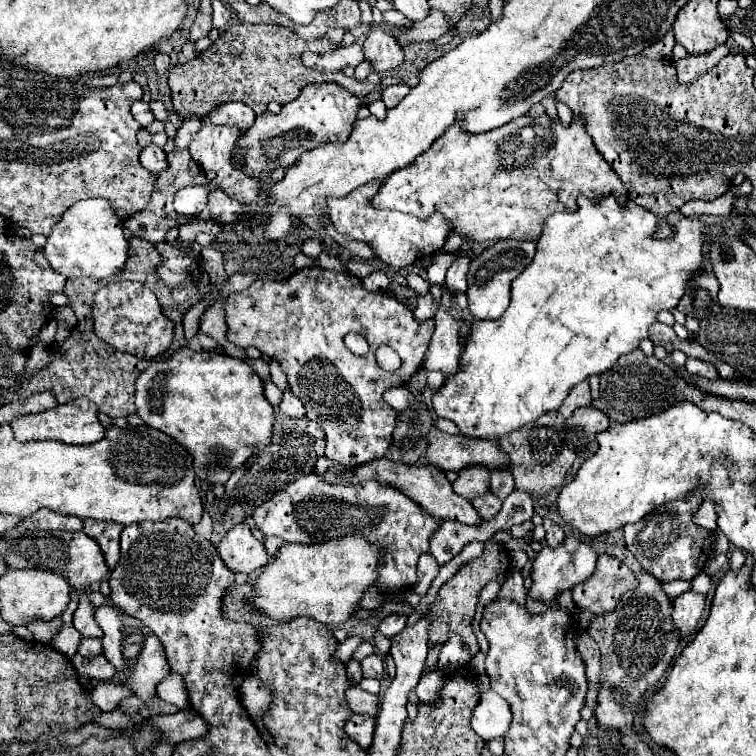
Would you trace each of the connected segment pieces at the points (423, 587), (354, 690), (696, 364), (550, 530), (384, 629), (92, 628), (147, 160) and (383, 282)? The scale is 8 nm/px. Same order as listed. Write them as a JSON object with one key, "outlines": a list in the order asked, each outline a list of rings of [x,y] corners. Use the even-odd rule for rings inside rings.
{"outlines":[[[[423,554],[421,558],[419,558],[419,564],[417,564],[417,584],[415,584],[415,592],[419,594],[419,596],[425,596],[427,594],[427,590],[429,590],[429,586],[431,586],[431,582],[433,582],[433,578],[439,574],[439,564],[437,564],[437,560],[433,560],[433,556],[431,554]]],[[[351,686],[345,692],[345,700],[349,704],[349,708],[355,714],[369,714],[369,716],[377,716],[377,708],[379,708],[379,696],[369,694],[365,690],[361,690],[359,686]]],[[[687,358],[685,370],[691,376],[701,376],[701,378],[707,378],[707,380],[717,380],[719,378],[719,372],[711,362],[703,362],[703,360],[697,360],[697,358]]],[[[545,520],[543,522],[543,526],[545,526],[545,530],[547,530],[547,536],[545,536],[545,540],[547,540],[547,546],[551,546],[551,548],[557,548],[559,544],[563,544],[563,540],[565,540],[565,534],[563,534],[563,530],[555,524],[555,522],[551,522],[551,520]]],[[[389,614],[389,616],[385,616],[385,618],[381,620],[381,624],[379,624],[377,630],[379,630],[383,636],[393,638],[395,634],[399,634],[399,632],[405,628],[405,622],[407,622],[407,616],[403,616],[403,614]]],[[[87,594],[79,596],[79,608],[73,614],[73,626],[81,632],[81,636],[93,636],[93,638],[103,636],[99,624],[93,618],[93,606],[91,606]]],[[[149,144],[141,150],[139,160],[143,164],[143,168],[147,168],[151,174],[159,174],[163,168],[167,168],[167,158],[163,154],[163,150],[155,144]]],[[[377,270],[371,276],[361,278],[361,284],[365,284],[365,288],[369,288],[371,292],[385,292],[387,286],[391,284],[391,280],[389,280],[389,276],[385,276],[385,272]]]]}

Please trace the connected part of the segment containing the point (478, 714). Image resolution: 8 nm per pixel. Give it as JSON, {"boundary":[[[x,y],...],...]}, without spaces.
{"boundary":[[[493,690],[481,694],[479,704],[473,710],[471,726],[485,742],[505,736],[505,732],[511,726],[509,704]]]}

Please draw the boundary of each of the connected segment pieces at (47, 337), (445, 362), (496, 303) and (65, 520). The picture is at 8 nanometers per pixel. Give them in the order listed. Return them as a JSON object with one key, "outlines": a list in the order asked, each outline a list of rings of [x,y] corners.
{"outlines":[[[[51,320],[49,324],[45,324],[43,326],[43,330],[31,340],[31,346],[35,346],[35,344],[51,344],[51,342],[55,342],[55,328],[57,328],[57,324]]],[[[439,308],[433,320],[435,320],[435,332],[423,356],[423,368],[441,370],[445,376],[451,376],[459,370],[459,356],[461,356],[459,324],[445,308]]],[[[501,240],[493,246],[485,248],[477,258],[469,264],[469,310],[475,318],[499,318],[511,300],[511,282],[517,278],[533,260],[535,256],[535,242],[517,242],[517,240]]],[[[37,510],[33,516],[25,518],[19,522],[21,528],[25,530],[83,530],[83,520],[79,520],[77,516],[61,516],[61,514],[53,514],[51,510]]]]}

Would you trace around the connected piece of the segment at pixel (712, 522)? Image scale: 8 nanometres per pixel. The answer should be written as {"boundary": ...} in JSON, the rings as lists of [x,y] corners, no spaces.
{"boundary":[[[705,500],[699,506],[697,514],[693,516],[693,522],[699,524],[699,526],[703,526],[703,528],[707,528],[707,530],[715,530],[717,528],[717,514],[713,510],[713,502],[711,500]]]}

